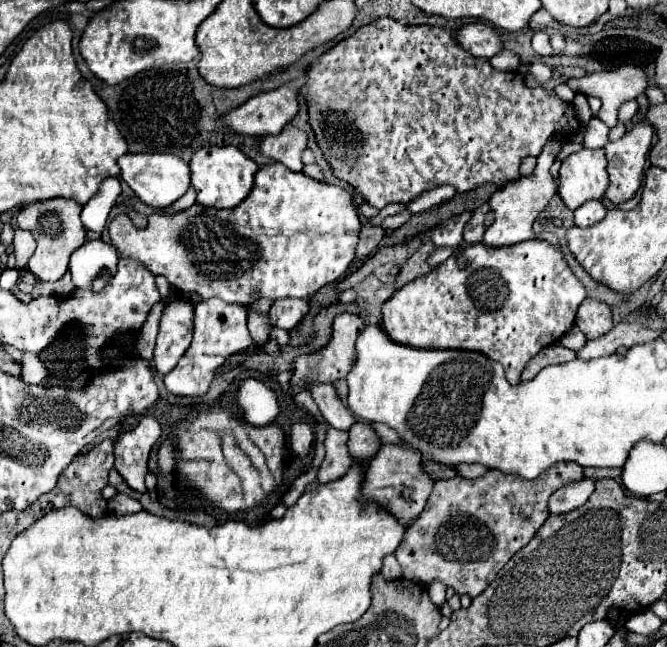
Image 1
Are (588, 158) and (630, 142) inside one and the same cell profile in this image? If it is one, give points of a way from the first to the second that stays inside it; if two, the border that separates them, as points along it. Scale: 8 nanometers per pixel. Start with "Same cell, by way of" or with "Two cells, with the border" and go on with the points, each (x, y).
Two cells, with the border (604, 148), (606, 158), (608, 161), (607, 171), (610, 179), (609, 187), (607, 187), (607, 192), (605, 193), (605, 196)

